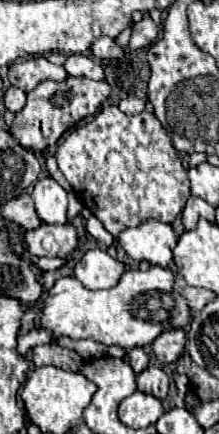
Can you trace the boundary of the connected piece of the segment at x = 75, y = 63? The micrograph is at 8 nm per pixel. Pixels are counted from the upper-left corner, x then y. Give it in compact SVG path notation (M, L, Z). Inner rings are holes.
M70 55L64 63L64 69L72 77L88 77L88 79L104 79L104 69L88 55Z

